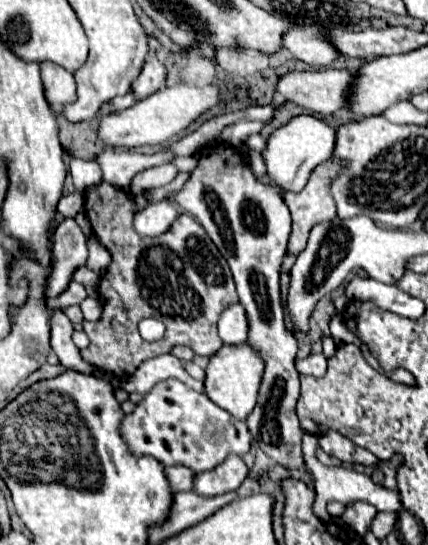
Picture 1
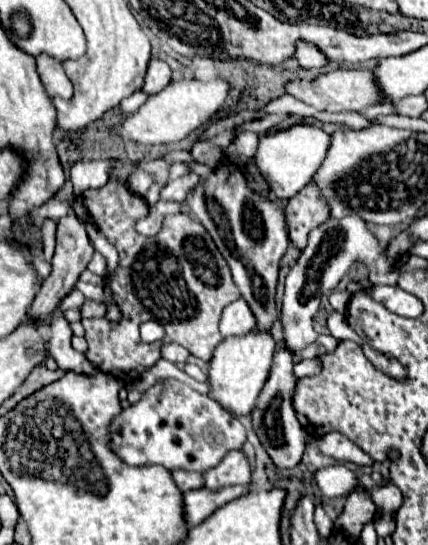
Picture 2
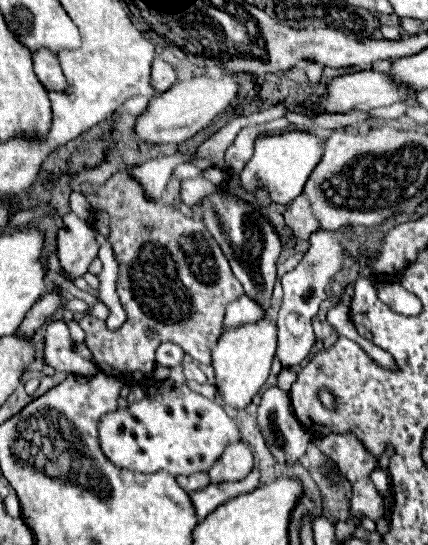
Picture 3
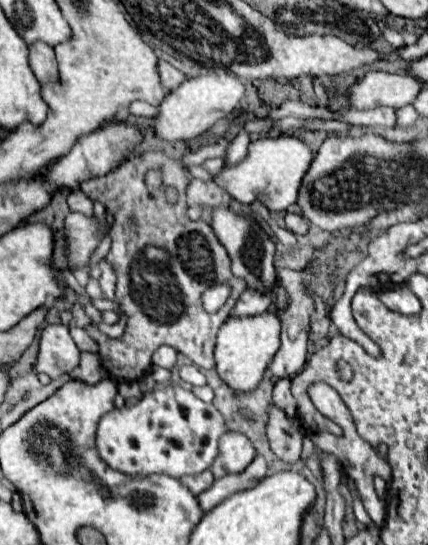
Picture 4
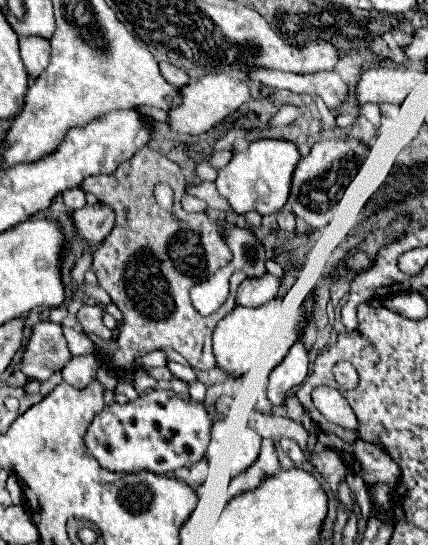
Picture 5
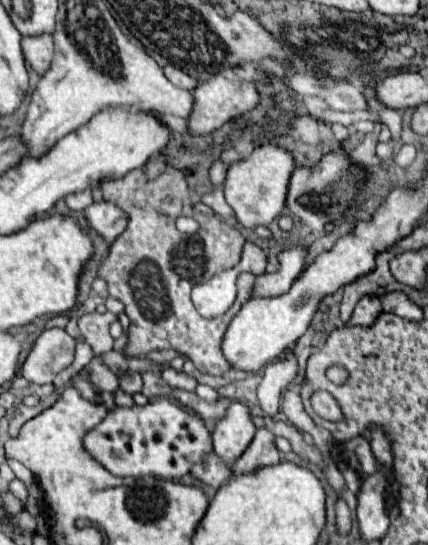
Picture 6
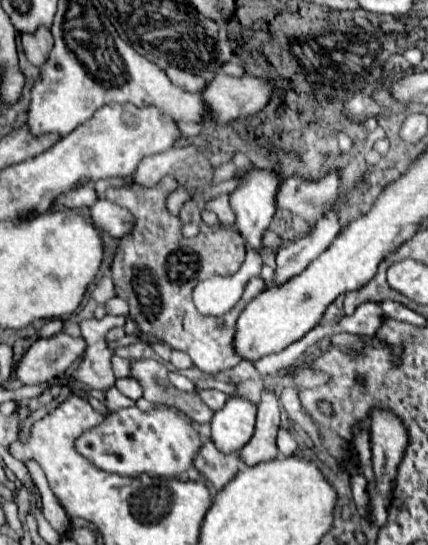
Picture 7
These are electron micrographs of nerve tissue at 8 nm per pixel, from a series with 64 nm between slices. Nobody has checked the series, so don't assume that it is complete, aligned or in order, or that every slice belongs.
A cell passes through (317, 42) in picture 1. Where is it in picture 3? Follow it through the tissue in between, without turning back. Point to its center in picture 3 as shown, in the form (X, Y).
(314, 70)

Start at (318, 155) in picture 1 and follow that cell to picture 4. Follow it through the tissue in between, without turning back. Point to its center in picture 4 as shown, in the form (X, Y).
(273, 172)

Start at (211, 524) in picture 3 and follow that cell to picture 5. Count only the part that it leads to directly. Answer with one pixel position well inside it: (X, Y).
(262, 539)

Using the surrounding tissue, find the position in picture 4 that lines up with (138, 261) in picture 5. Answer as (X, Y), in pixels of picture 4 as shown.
(144, 264)

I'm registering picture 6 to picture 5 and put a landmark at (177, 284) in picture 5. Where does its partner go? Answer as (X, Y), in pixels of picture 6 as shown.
(182, 286)

